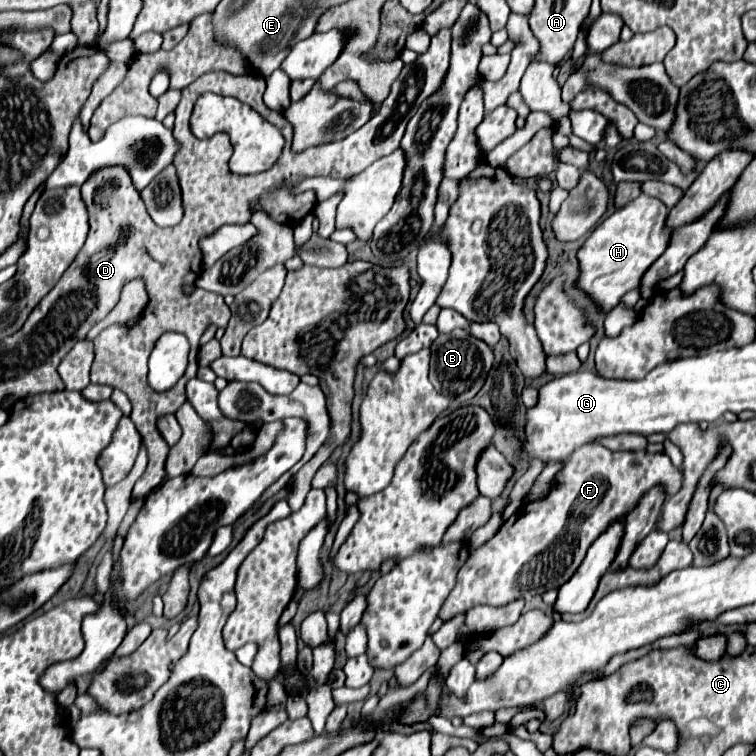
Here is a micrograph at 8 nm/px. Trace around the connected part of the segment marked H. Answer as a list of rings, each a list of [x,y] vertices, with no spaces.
[[[641,194],[639,198],[627,202],[615,214],[611,214],[603,224],[599,224],[579,250],[579,286],[603,308],[611,310],[619,304],[621,296],[641,284],[647,268],[665,252],[671,228],[665,226],[667,206],[661,200]]]

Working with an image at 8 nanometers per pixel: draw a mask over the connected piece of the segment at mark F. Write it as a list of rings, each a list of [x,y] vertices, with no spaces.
[[[583,444],[583,448],[577,448],[577,450],[573,452],[573,456],[565,462],[565,466],[563,466],[563,470],[559,472],[557,478],[559,478],[559,486],[557,486],[557,488],[553,488],[553,490],[551,490],[545,498],[541,498],[541,500],[533,500],[533,502],[523,504],[523,506],[517,510],[515,516],[511,516],[509,520],[503,522],[503,526],[499,528],[499,532],[497,532],[491,540],[487,540],[483,546],[479,546],[477,550],[473,550],[473,552],[469,554],[469,560],[465,562],[465,566],[463,566],[463,568],[459,570],[459,574],[457,574],[457,586],[455,586],[455,590],[449,594],[447,602],[443,604],[443,608],[441,608],[441,612],[439,612],[439,618],[441,618],[443,622],[449,622],[449,620],[451,620],[453,616],[457,616],[457,614],[465,614],[467,610],[471,610],[473,606],[479,606],[479,604],[485,604],[485,606],[505,606],[505,604],[509,604],[509,602],[513,602],[513,600],[525,598],[527,594],[531,594],[531,596],[541,596],[541,594],[545,594],[547,590],[559,588],[559,586],[565,584],[565,582],[573,576],[573,572],[579,568],[581,560],[585,558],[587,548],[599,538],[599,534],[601,534],[611,522],[615,522],[619,516],[625,516],[625,514],[629,512],[629,508],[635,506],[637,500],[639,500],[649,488],[661,484],[661,486],[667,490],[667,496],[673,496],[673,494],[681,488],[681,482],[683,482],[681,470],[675,468],[675,466],[671,464],[671,460],[669,460],[667,454],[649,454],[649,452],[645,452],[645,450],[639,450],[639,452],[611,452],[611,450],[607,450],[607,448],[601,450],[599,444]]]

